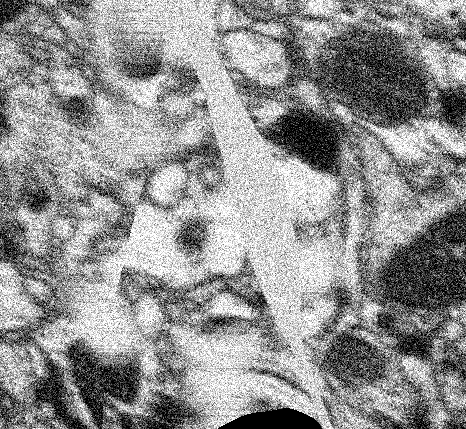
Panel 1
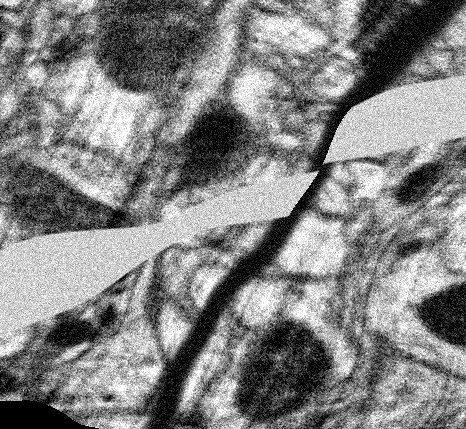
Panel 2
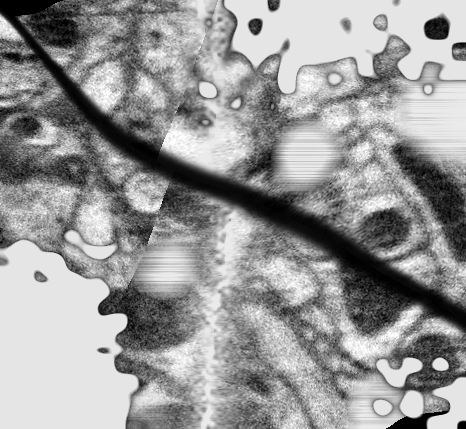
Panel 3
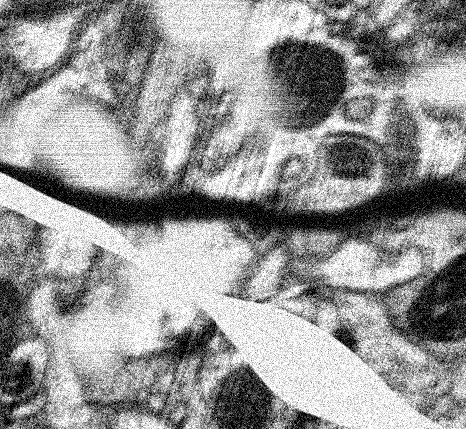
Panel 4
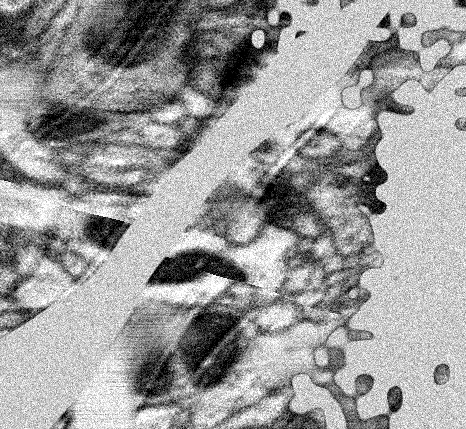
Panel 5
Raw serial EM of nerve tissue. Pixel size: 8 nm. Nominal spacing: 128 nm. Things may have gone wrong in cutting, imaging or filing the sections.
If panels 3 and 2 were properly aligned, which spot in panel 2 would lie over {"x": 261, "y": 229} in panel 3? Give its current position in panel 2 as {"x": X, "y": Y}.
{"x": 282, "y": 69}

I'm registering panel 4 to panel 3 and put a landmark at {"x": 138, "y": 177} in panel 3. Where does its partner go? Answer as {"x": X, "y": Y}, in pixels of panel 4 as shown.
{"x": 121, "y": 268}

